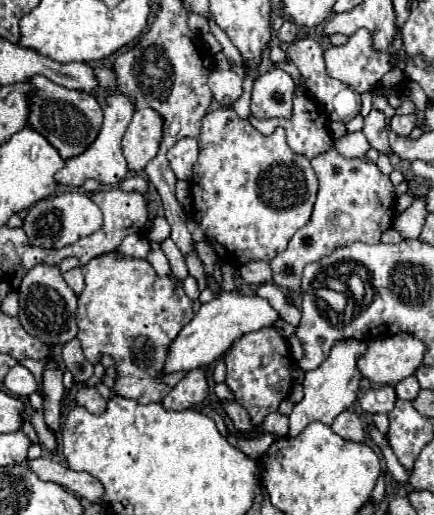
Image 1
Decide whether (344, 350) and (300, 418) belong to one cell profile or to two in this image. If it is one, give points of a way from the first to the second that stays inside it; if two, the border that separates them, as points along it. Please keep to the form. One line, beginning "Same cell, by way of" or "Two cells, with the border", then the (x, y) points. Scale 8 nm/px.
Same cell, by way of (323, 391), (299, 414)

